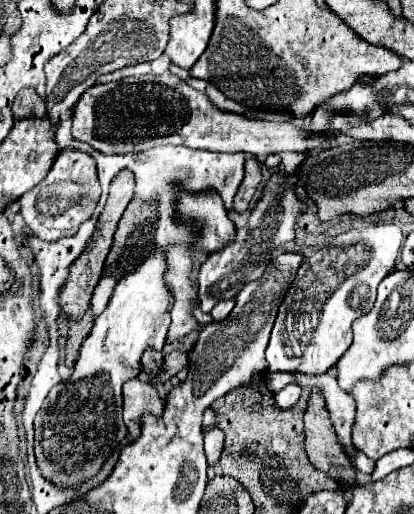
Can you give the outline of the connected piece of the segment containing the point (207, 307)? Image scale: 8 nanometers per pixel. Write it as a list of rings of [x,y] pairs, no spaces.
[[[273,176],[267,188],[263,190],[261,200],[255,204],[249,216],[249,222],[237,230],[237,238],[233,246],[227,246],[217,254],[209,254],[209,258],[201,264],[201,270],[197,276],[197,290],[199,290],[199,304],[203,312],[209,314],[217,302],[235,298],[247,282],[261,278],[261,274],[265,272],[265,266],[269,264],[271,254],[281,244],[293,240],[297,218],[307,210],[307,206],[297,200],[297,194],[293,190],[279,192],[279,186],[287,178],[289,176]]]

